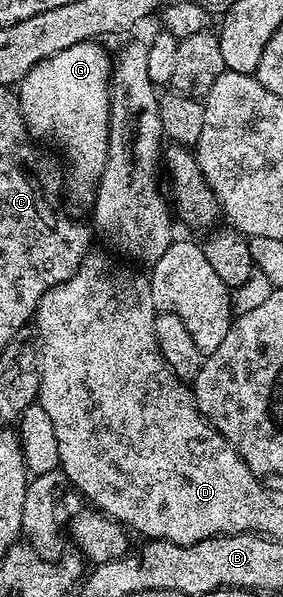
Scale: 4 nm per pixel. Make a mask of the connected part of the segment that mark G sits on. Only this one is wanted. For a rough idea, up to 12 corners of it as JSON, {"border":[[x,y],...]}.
{"border":[[96,39],[20,80],[29,137],[95,194],[108,158],[114,61]]}

